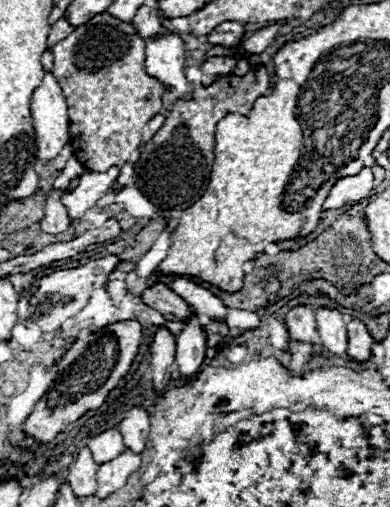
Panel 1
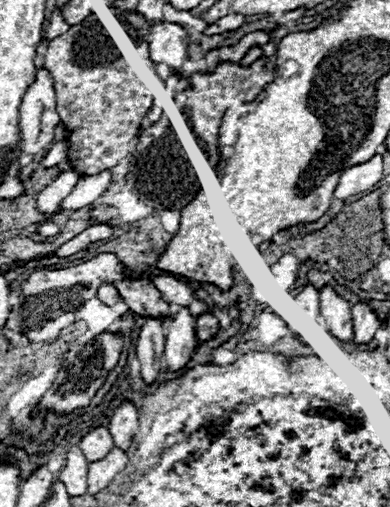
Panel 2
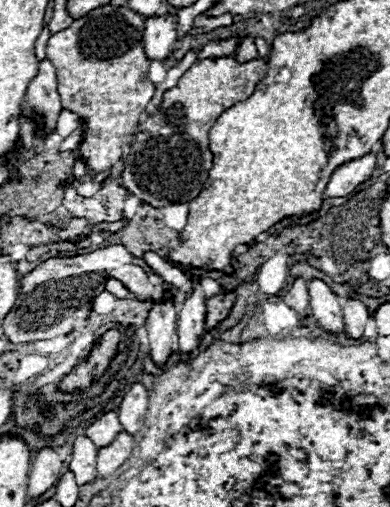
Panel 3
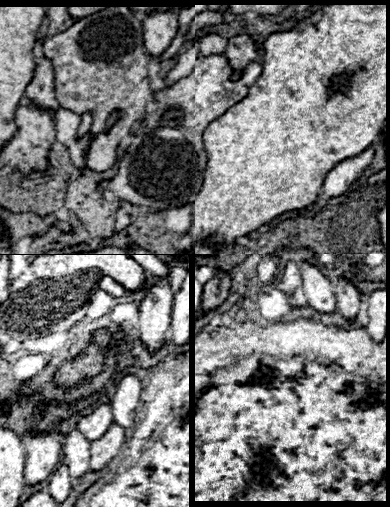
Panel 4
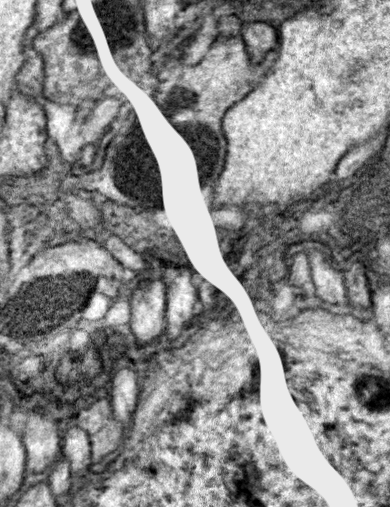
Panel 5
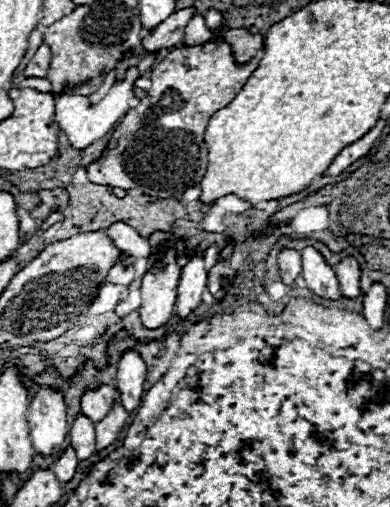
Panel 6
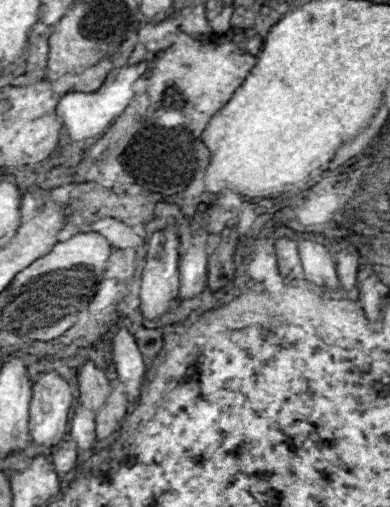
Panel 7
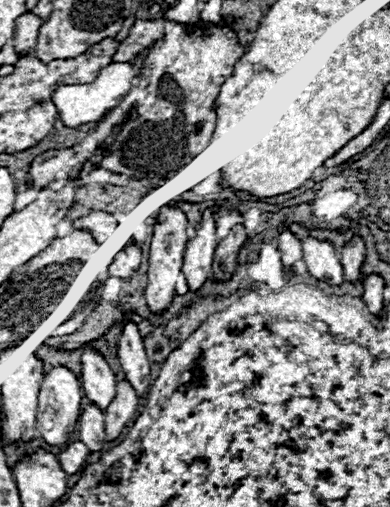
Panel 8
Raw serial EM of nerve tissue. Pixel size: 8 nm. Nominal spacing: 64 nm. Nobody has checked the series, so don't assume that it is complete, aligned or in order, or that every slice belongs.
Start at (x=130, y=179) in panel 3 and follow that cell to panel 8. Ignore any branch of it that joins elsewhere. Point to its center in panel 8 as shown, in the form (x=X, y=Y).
(x=182, y=75)

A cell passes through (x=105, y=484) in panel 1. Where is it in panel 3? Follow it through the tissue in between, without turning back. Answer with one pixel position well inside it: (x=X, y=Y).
(x=110, y=457)

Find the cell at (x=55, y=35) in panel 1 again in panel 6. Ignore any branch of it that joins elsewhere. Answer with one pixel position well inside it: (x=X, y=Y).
(x=58, y=3)

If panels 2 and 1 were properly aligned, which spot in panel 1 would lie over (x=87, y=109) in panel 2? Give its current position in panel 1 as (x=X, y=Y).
(x=92, y=106)

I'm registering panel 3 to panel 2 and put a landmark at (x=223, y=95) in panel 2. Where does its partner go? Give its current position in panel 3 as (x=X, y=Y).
(x=217, y=99)

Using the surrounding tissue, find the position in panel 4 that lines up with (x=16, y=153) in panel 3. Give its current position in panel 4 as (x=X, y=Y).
(x=16, y=159)

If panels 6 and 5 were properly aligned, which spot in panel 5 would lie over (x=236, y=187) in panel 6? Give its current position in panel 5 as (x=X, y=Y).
(x=253, y=178)

